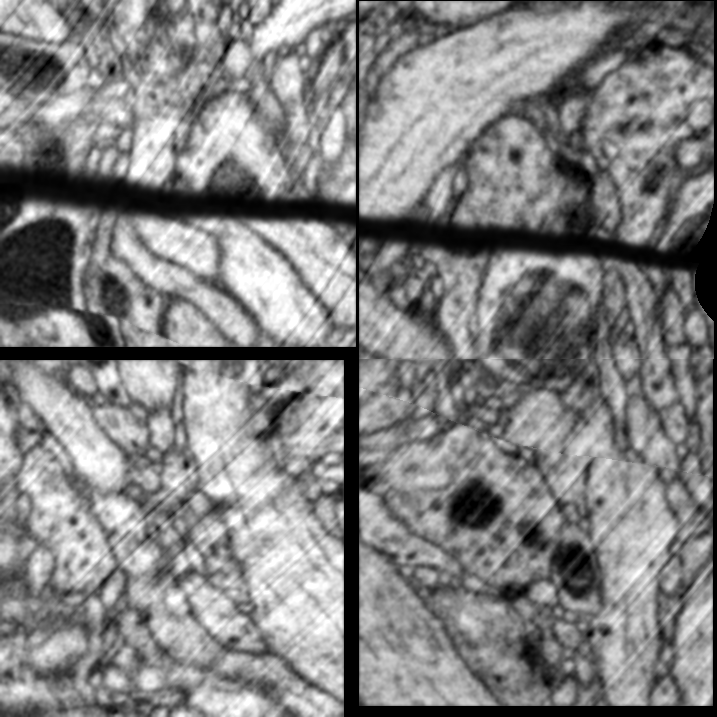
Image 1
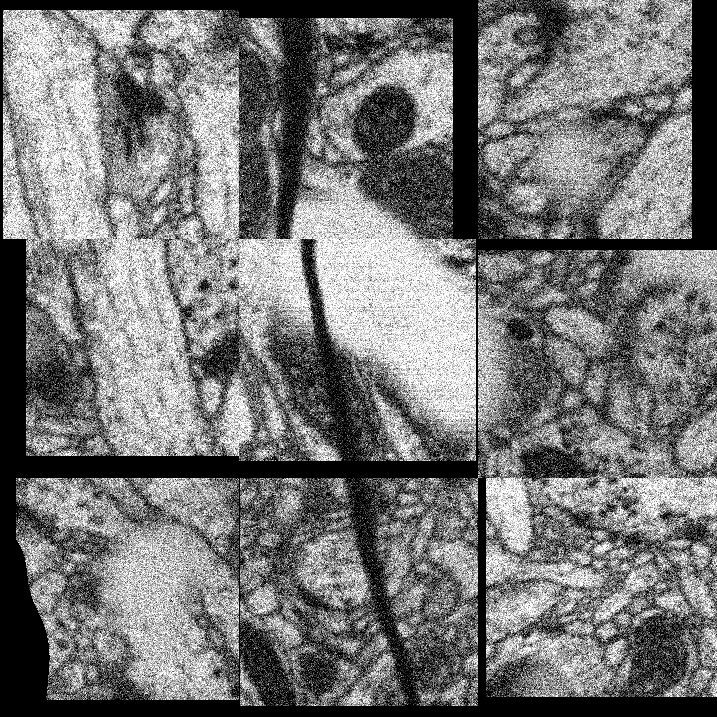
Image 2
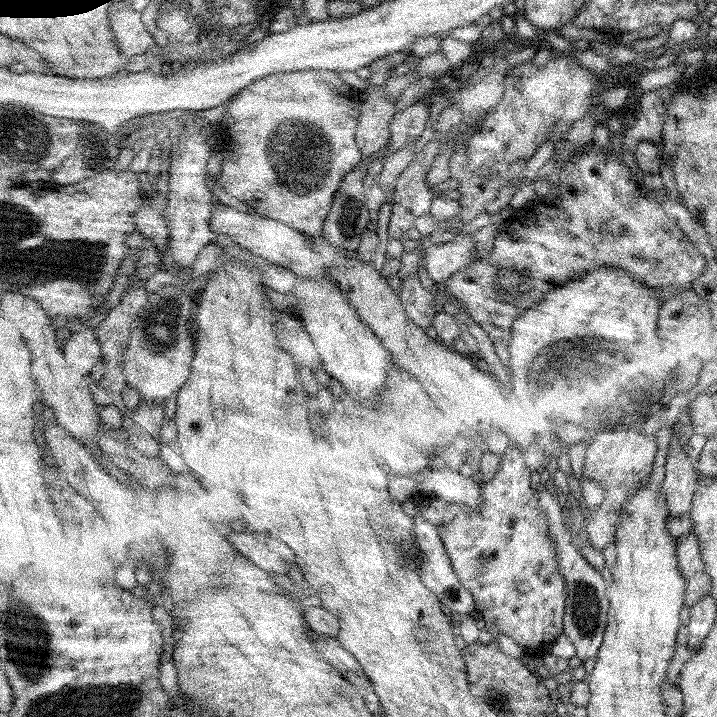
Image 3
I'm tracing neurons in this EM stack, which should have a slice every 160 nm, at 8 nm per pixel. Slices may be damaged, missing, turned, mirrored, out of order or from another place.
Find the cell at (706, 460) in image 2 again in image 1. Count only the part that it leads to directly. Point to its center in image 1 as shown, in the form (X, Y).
(535, 433)

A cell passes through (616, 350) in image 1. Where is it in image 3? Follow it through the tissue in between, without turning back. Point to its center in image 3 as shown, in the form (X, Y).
(712, 413)

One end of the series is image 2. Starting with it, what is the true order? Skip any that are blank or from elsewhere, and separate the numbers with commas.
2, 3, 1

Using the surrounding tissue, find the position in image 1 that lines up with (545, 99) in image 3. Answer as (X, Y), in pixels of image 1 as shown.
(444, 88)

